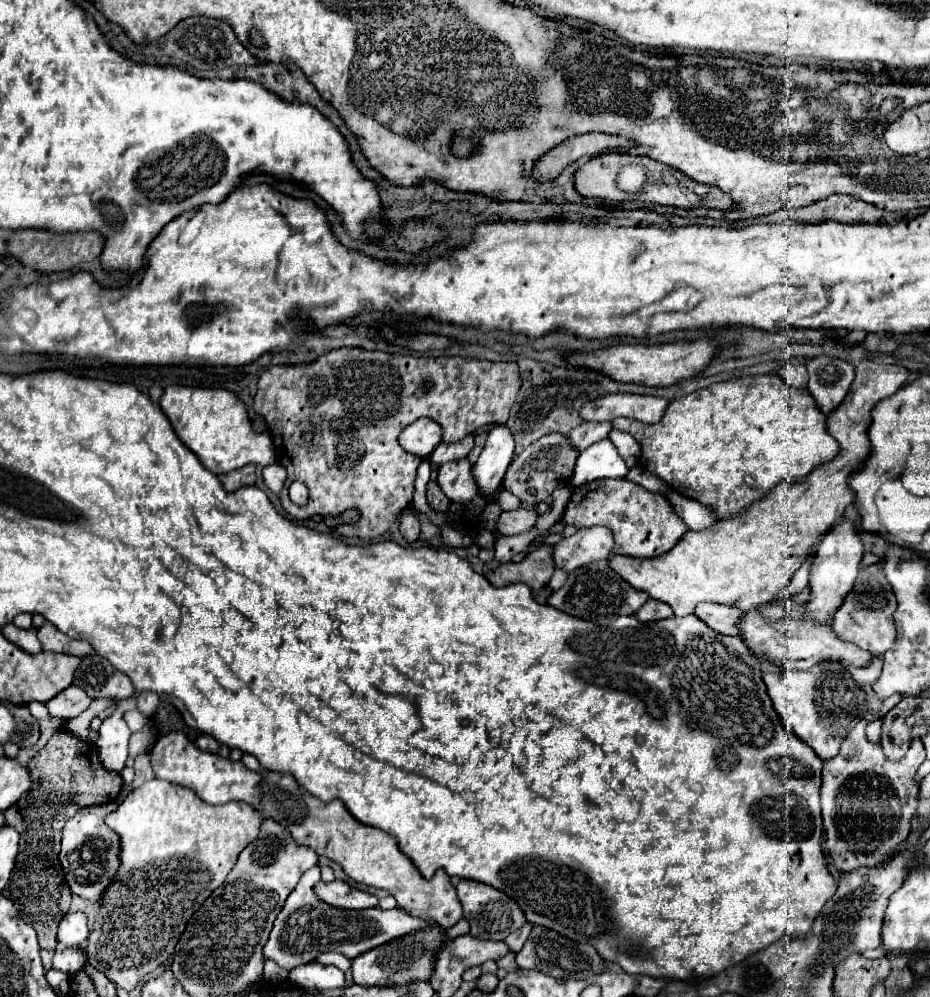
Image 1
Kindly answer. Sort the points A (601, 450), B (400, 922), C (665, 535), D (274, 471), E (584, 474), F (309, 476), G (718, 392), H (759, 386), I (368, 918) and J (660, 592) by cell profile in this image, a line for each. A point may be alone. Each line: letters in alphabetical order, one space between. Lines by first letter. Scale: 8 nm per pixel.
A E
B I
C
D
F
G H
J

